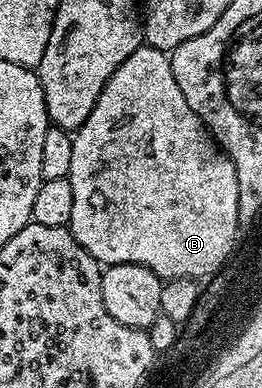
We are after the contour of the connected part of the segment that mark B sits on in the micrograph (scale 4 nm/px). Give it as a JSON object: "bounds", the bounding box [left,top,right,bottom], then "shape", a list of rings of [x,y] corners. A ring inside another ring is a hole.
{"bounds":[68,45,242,280],"shape":[[[142,45],[106,81],[94,109],[90,109],[90,117],[72,136],[74,154],[70,161],[70,189],[74,189],[74,209],[70,212],[68,227],[72,236],[94,257],[101,265],[113,263],[134,263],[149,267],[161,280],[170,279],[194,279],[199,280],[200,275],[212,277],[233,256],[238,247],[236,230],[242,226],[242,220],[238,213],[238,173],[225,151],[220,150],[219,143],[212,137],[212,132],[205,127],[204,123],[196,116],[194,109],[186,105],[186,97],[182,97],[182,89],[178,89],[178,81],[174,81],[174,69],[172,60],[165,52],[157,47]]]}

